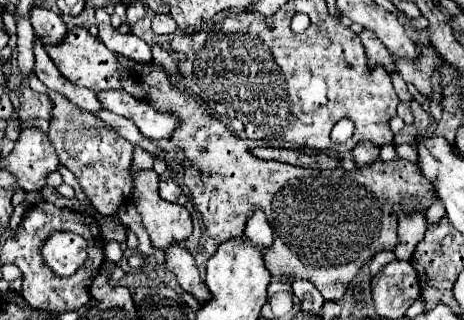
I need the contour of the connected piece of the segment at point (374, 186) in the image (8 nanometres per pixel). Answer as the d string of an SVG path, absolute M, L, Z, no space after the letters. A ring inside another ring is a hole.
M74 29L68 33L68 37L58 47L46 47L50 59L58 67L58 71L74 85L86 87L92 91L108 91L108 89L124 89L132 97L150 103L158 111L176 111L182 125L174 131L170 142L184 151L184 181L190 191L194 207L202 215L202 225L206 229L206 235L216 241L228 241L234 237L240 237L244 231L244 223L248 219L248 213L254 207L262 207L272 229L274 229L274 245L264 251L266 269L272 273L272 277L294 277L294 279L308 279L324 299L338 301L350 287L352 279L358 275L358 271L366 265L368 259L372 259L380 251L390 251L398 239L396 239L396 215L392 211L394 203L402 203L406 211L412 211L414 207L428 209L434 201L432 187L428 187L428 181L420 175L418 167L404 159L394 161L376 161L372 167L360 167L356 171L346 169L332 169L332 171L320 171L320 169L302 169L292 167L288 163L280 161L264 161L252 157L248 145L244 145L244 139L212 115L210 107L198 99L196 95L190 95L188 91L180 91L172 87L168 81L168 73L154 61L150 63L136 63L132 59L124 59L124 55L116 55L110 51L104 43L100 43L98 37L92 37L86 29ZM294 183L294 193L280 193L284 187Z

